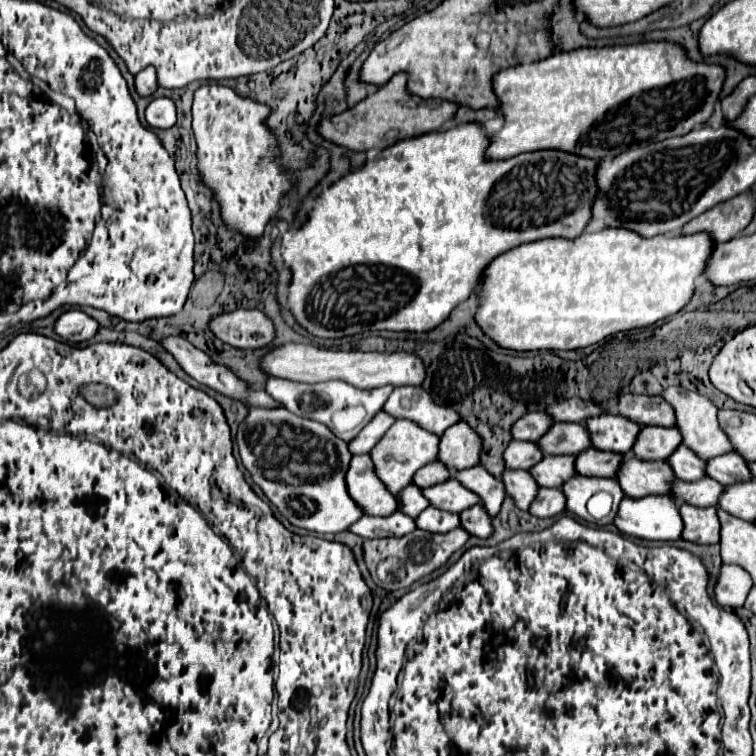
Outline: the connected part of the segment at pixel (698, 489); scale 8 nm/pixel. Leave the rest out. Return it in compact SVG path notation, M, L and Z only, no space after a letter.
M708 476L698 482L674 482L674 500L688 502L692 506L716 506L718 496L722 496L722 484L716 480L710 480Z

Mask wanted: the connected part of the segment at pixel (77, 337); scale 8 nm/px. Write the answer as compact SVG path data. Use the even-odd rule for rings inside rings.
M70 310L70 312L62 314L56 322L56 332L64 340L76 342L76 344L88 342L98 332L98 328L100 328L100 324L80 310Z

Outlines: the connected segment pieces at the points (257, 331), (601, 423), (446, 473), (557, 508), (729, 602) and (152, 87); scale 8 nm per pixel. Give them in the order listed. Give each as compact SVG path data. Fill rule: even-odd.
M234 310L214 316L212 332L236 348L264 348L276 340L276 328L262 310Z
M618 414L594 416L586 422L586 428L590 432L594 448L620 454L626 454L634 448L634 440L642 430L640 424L634 424L632 420L626 420L624 416ZM612 446L618 446L618 450L612 450Z
M434 462L434 464L426 464L422 470L418 470L412 482L420 488L428 488L428 486L446 482L448 478L450 478L450 470L446 468L446 464Z
M542 488L530 506L530 512L538 518L552 518L566 510L566 496L558 488Z
M722 564L714 584L714 596L720 606L742 606L750 588L752 580L744 568L738 568L736 564Z
M144 68L142 72L136 74L136 90L140 96L150 96L158 88L156 82L156 70L154 68Z

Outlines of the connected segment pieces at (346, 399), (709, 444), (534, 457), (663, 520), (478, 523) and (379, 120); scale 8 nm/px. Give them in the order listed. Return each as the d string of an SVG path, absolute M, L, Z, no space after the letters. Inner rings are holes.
M270 378L266 382L266 392L270 396L274 396L274 400L282 402L284 408L288 408L290 412L302 416L302 418L310 418L316 422L326 424L338 438L350 442L352 438L358 436L358 432L362 430L362 424L366 424L366 420L370 420L372 416L376 416L382 406L386 404L390 392L394 390L394 386L380 386L374 390L358 390L350 384L344 384L342 380L328 380L328 382L318 382L318 384L302 384L302 382L292 382L292 380L278 380L278 378ZM352 408L352 410L350 410ZM362 408L364 414L358 420L358 424L352 426L354 420L350 420L350 414Z
M670 386L662 392L664 400L670 402L676 410L676 422L678 422L678 430L684 436L684 444L694 450L700 458L710 460L714 456L722 456L726 452L732 452L734 446L730 446L730 438L726 436L726 432L722 432L720 424L718 424L718 408L702 394L680 388L680 386Z
M514 440L514 444L510 444L504 452L506 468L518 468L518 470L530 470L542 458L544 458L544 454L538 448L538 444L520 442L520 440L518 442Z
M670 496L624 498L614 524L622 534L654 542L680 540L684 530L678 506Z
M476 504L460 512L460 520L462 520L462 528L478 538L488 538L494 530L492 516L486 516L486 508L482 508L482 504Z
M406 72L394 74L384 86L380 86L374 94L352 106L350 110L326 118L320 124L320 132L326 140L332 140L340 146L346 146L348 150L362 150L368 152L372 148L386 148L396 144L398 140L420 136L426 132L440 130L448 120L454 118L460 104L448 102L448 100L422 100L408 92L408 76Z

